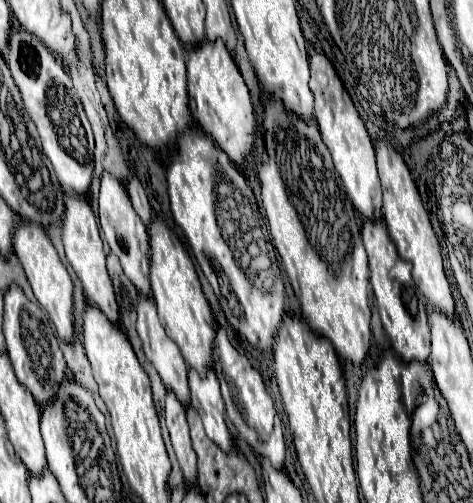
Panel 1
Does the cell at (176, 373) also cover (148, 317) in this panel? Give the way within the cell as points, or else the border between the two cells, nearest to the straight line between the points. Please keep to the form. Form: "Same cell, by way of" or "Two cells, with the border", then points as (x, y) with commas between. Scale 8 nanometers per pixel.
Same cell, by way of (158, 347)

